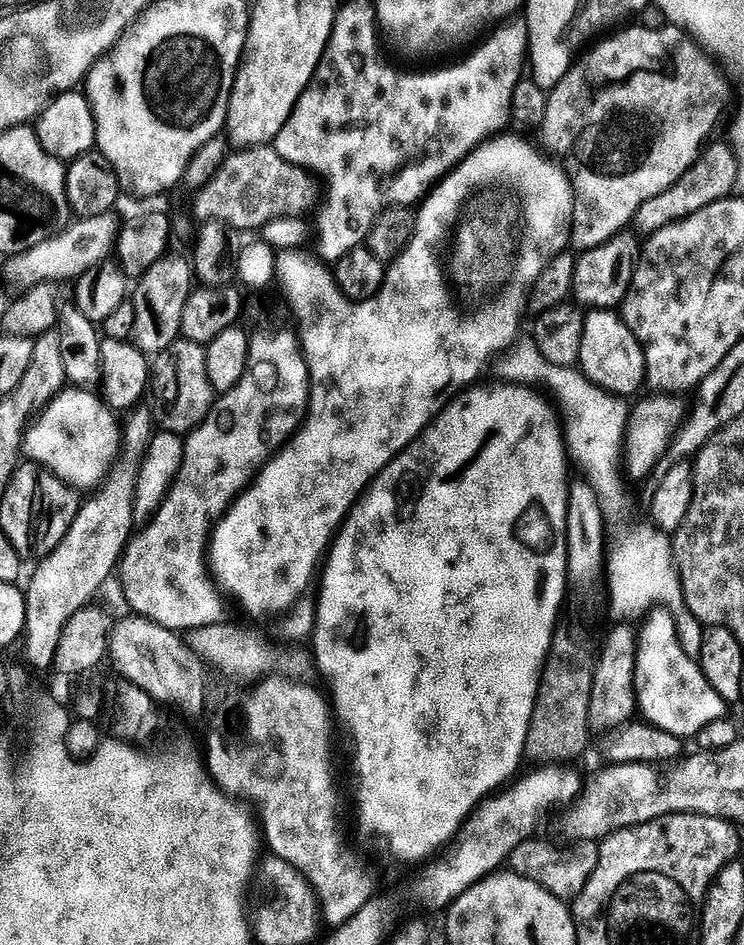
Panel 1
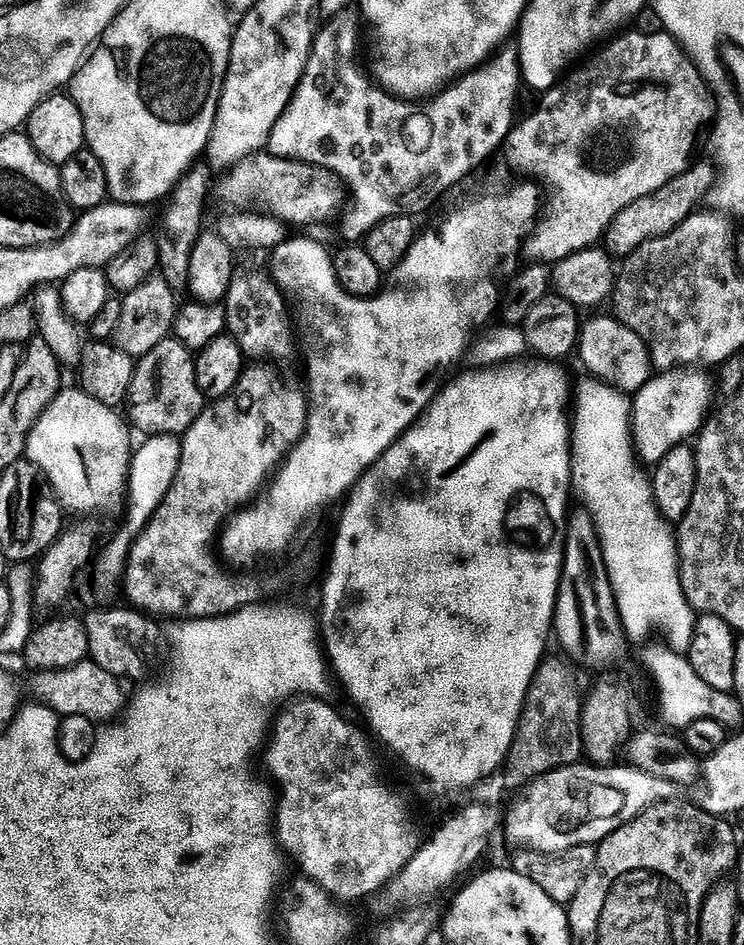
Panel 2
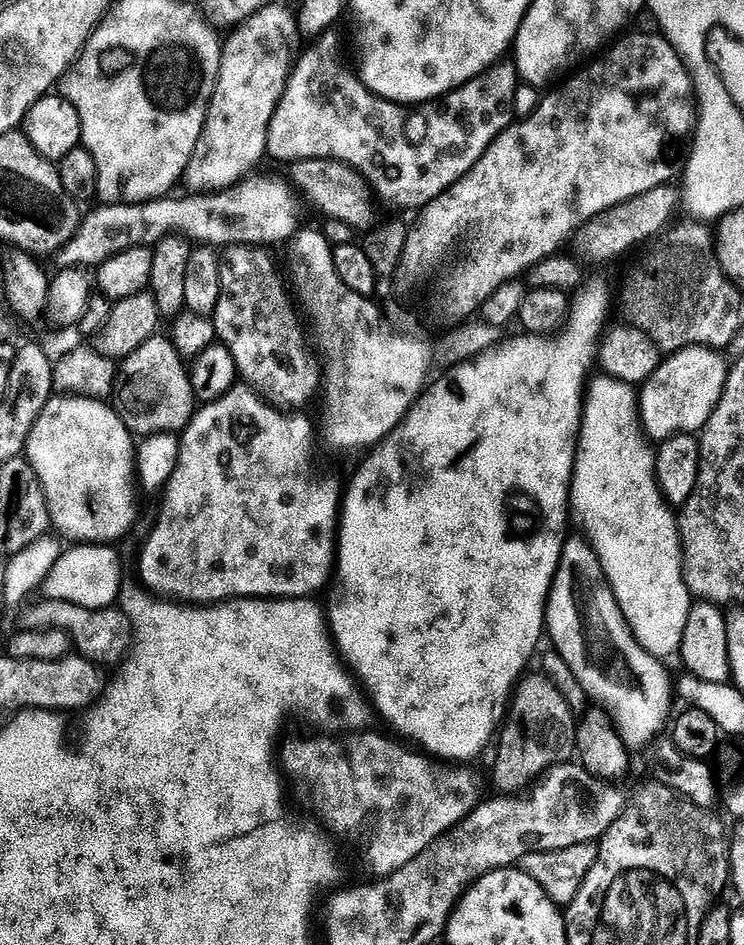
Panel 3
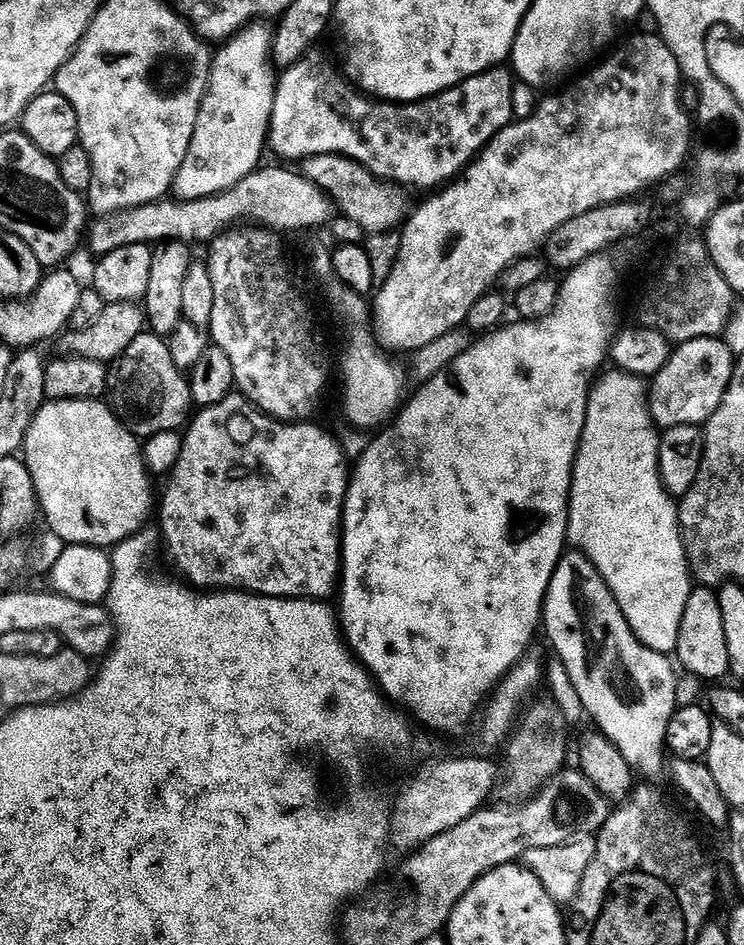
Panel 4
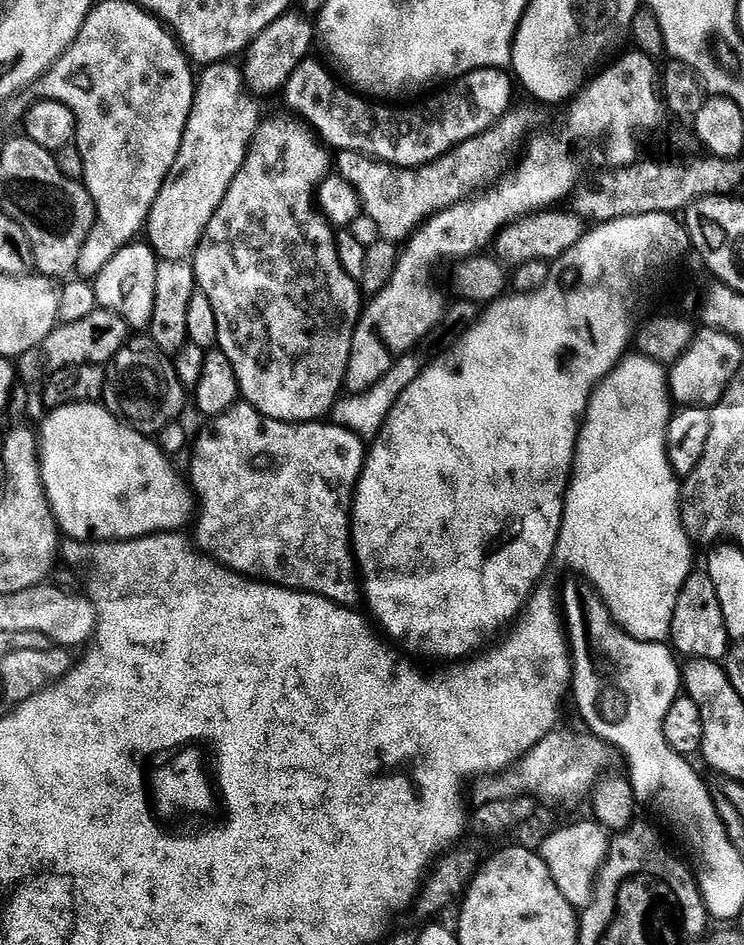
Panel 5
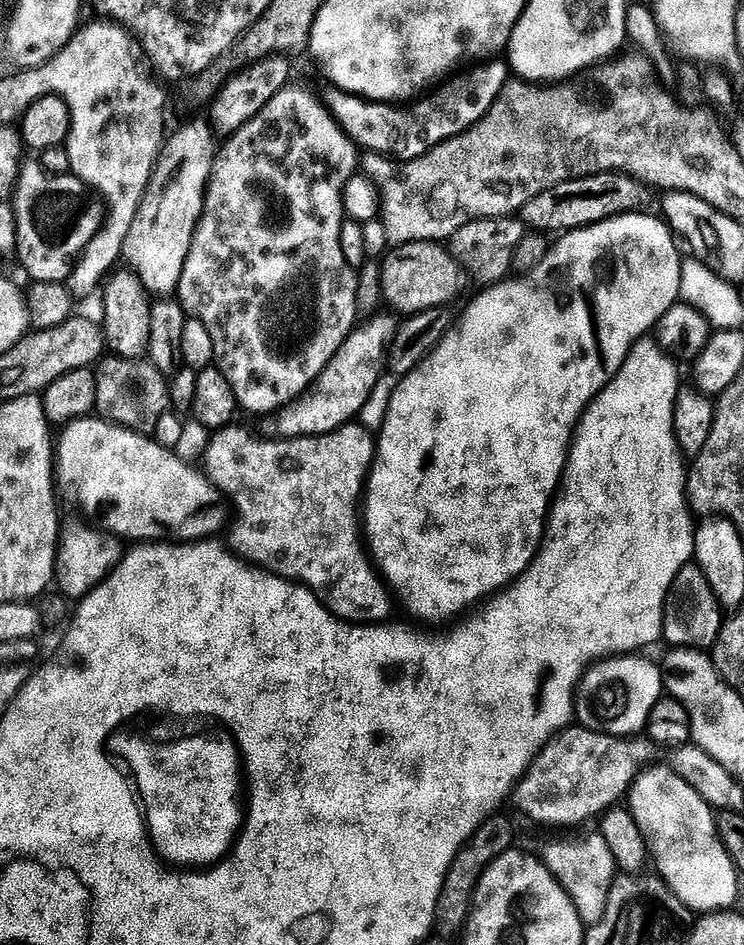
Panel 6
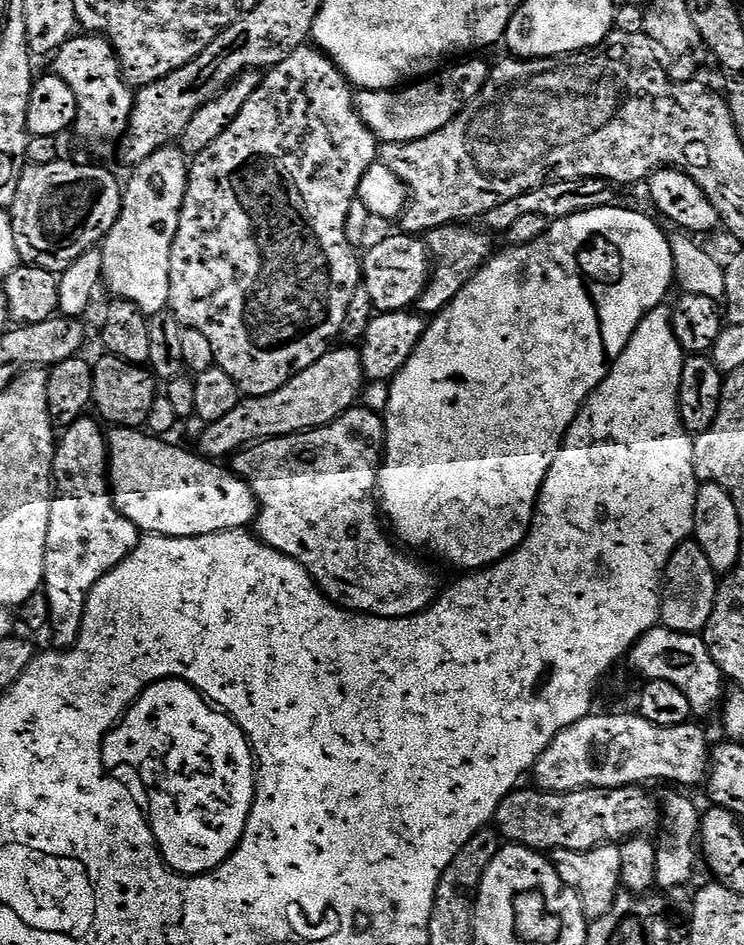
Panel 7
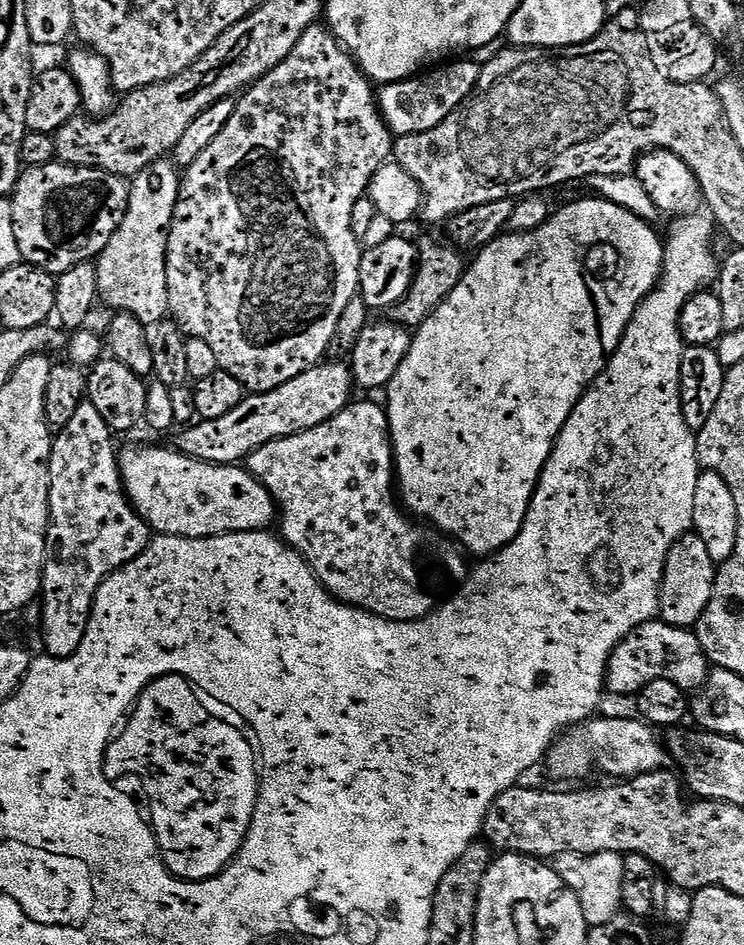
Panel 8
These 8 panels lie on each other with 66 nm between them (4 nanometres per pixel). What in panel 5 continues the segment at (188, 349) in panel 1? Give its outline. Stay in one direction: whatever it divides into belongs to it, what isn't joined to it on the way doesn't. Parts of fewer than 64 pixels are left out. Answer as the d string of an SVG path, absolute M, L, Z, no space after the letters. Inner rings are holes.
M147 339L131 341L106 368L102 403L113 416L145 436L155 437L167 424L179 421L186 389L179 381L173 361L151 347Z

